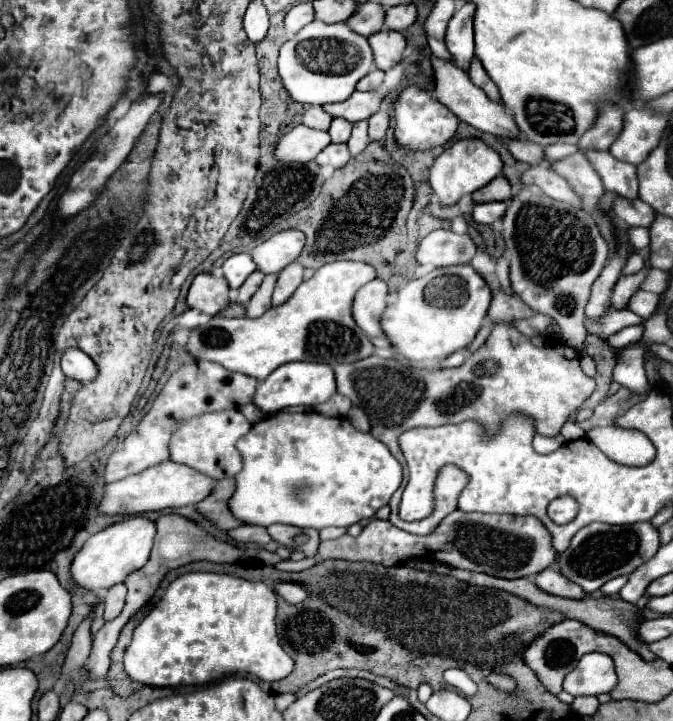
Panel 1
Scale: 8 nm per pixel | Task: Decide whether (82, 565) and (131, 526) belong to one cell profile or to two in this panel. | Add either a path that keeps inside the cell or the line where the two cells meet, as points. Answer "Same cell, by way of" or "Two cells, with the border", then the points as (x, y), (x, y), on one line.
Same cell, by way of (96, 551)

